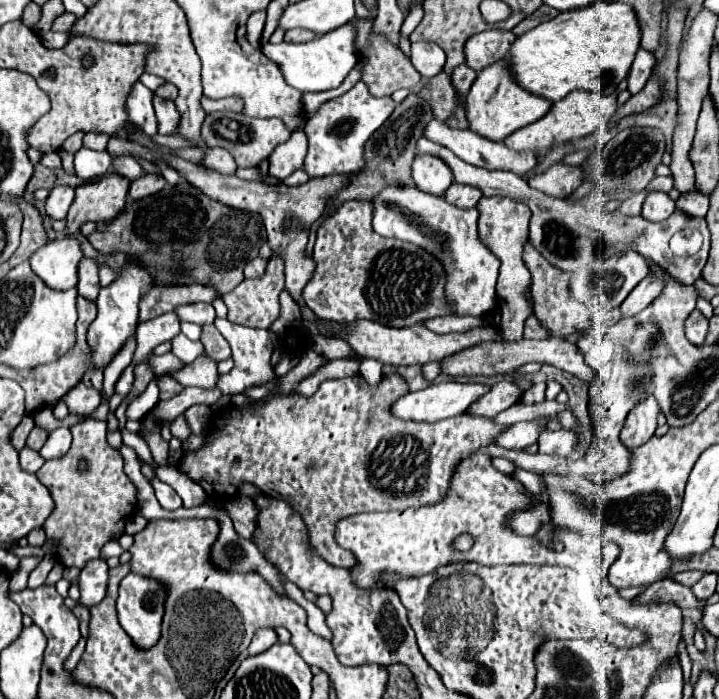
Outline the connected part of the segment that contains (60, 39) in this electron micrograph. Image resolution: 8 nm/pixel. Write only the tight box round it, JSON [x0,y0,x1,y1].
[40,31,70,49]

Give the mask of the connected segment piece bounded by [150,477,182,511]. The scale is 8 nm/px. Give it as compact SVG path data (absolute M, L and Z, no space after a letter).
M156 477L150 479L150 483L152 483L154 491L156 491L156 499L158 499L158 503L162 505L162 509L166 509L166 511L176 511L176 509L182 507L182 499L178 497L178 493L176 493L170 485L162 483L162 481L156 479Z

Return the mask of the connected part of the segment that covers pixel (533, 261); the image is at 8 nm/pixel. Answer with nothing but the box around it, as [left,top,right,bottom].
[522,241,592,339]

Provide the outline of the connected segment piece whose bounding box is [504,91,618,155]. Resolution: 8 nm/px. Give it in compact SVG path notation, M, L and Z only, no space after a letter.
M572 91L564 99L556 101L552 105L552 109L542 119L538 119L536 123L530 123L530 125L514 131L512 135L508 135L504 139L504 143L510 149L516 149L516 151L530 149L536 155L540 155L540 149L550 149L554 143L564 143L564 141L572 141L572 139L580 139L580 137L590 135L600 125L608 123L610 117L616 113L616 109L618 109L616 95L602 95L602 93L588 93L588 91Z

